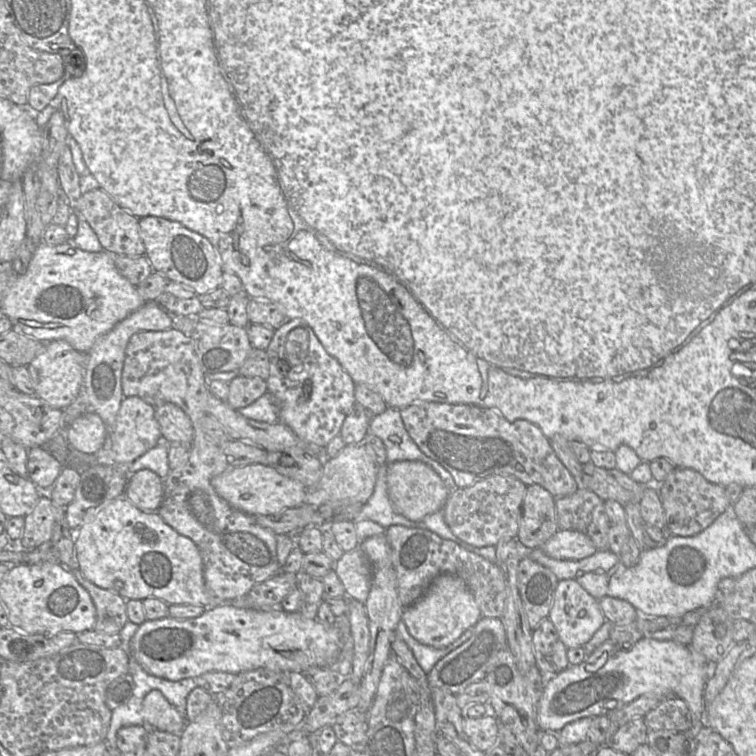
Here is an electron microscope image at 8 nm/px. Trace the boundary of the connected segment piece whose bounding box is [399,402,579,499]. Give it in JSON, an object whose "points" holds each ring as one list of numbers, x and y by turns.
{"points":[[415,402,399,411,405,429,418,448,452,475,457,488,469,487,492,475,513,476,526,486,539,484,555,499,571,495,579,488,579,484,555,454,549,439,538,426,527,420,510,422,496,410,469,404]]}

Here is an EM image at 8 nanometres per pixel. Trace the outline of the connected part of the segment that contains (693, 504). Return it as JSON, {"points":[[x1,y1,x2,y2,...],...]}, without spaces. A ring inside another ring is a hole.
{"points":[[675,467,662,483,656,485,666,516,665,531,669,536,699,534,731,505,726,487,709,482,694,469]]}

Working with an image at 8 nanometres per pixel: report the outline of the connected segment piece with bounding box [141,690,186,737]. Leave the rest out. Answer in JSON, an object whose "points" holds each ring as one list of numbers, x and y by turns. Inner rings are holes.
{"points":[[159,690,150,691,142,704,144,720,154,728,181,737,186,718,179,714]]}

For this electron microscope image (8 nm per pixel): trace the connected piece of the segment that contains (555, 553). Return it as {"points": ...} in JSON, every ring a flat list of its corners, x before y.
{"points":[[559,529,541,549,547,556,557,560,580,560,598,551,586,534,576,530]]}

